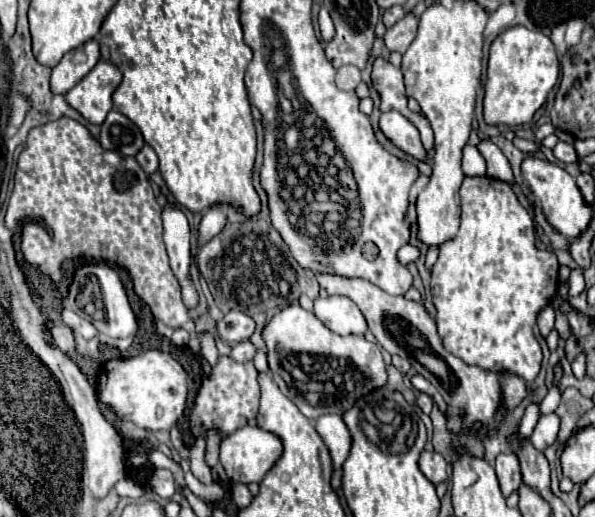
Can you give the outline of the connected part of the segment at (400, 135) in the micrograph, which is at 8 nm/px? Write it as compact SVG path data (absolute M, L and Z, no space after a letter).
M385 112L379 118L379 130L385 134L387 140L391 140L393 146L403 150L405 154L413 156L419 162L429 162L427 152L419 140L417 128L399 112Z

